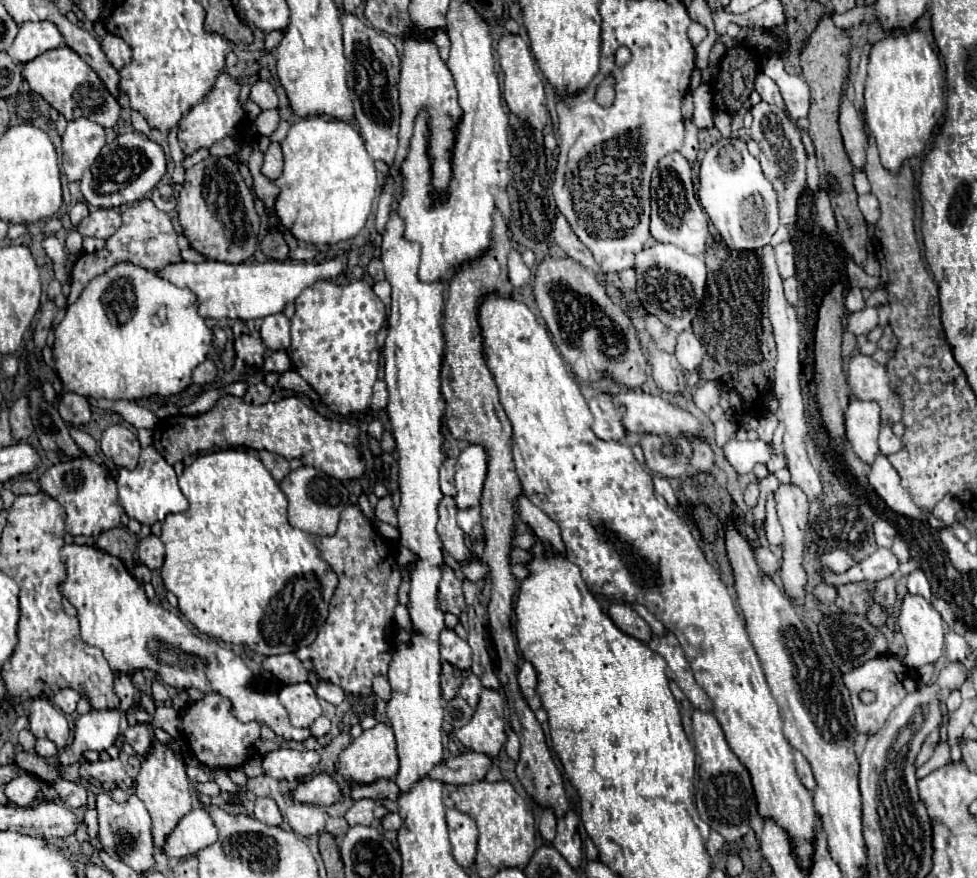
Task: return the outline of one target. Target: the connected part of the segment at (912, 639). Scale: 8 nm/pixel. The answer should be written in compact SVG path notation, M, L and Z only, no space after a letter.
M906 594L900 606L898 624L908 646L908 654L904 658L904 664L908 668L934 664L942 656L942 618L938 610L930 606L922 596Z

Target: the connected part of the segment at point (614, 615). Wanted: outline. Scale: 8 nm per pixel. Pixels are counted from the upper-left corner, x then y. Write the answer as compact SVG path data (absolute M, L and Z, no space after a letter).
M614 604L614 606L610 606L608 614L610 614L610 618L614 620L614 624L616 624L622 632L626 632L626 634L630 634L630 636L634 636L634 638L638 638L638 640L642 640L642 642L650 642L652 630L650 630L650 626L634 612L632 606L628 606L628 604Z

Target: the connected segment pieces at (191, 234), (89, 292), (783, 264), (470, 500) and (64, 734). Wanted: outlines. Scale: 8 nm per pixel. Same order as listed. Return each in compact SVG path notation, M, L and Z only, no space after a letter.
M208 156L186 170L178 198L178 218L192 248L208 260L238 264L252 258L258 248L260 218L254 210L254 198L238 172L238 164L228 156Z
M118 262L104 274L92 278L80 298L68 306L64 320L56 328L54 362L66 390L80 396L106 400L138 400L146 396L172 396L192 384L192 370L202 364L212 348L212 330L198 314L196 294L178 288L132 262Z
M790 240L776 246L776 260L778 260L778 270L782 278L794 276L794 246Z
M468 444L456 460L456 508L466 510L480 504L482 484L486 478L486 450L478 444Z
M34 700L30 704L30 730L36 738L50 738L58 750L62 750L68 744L70 728L64 712L60 712L52 702L48 700Z

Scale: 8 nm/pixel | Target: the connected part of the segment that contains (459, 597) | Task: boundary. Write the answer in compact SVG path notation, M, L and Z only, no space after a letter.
M448 564L442 566L442 578L440 578L440 586L438 586L438 602L440 602L442 612L452 612L454 616L460 616L466 610L460 580L456 578L454 570Z

